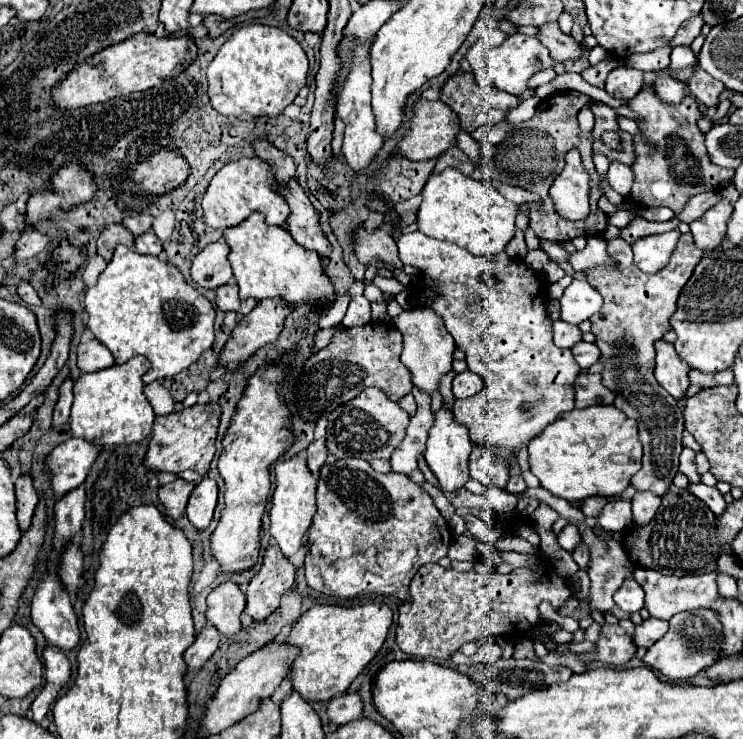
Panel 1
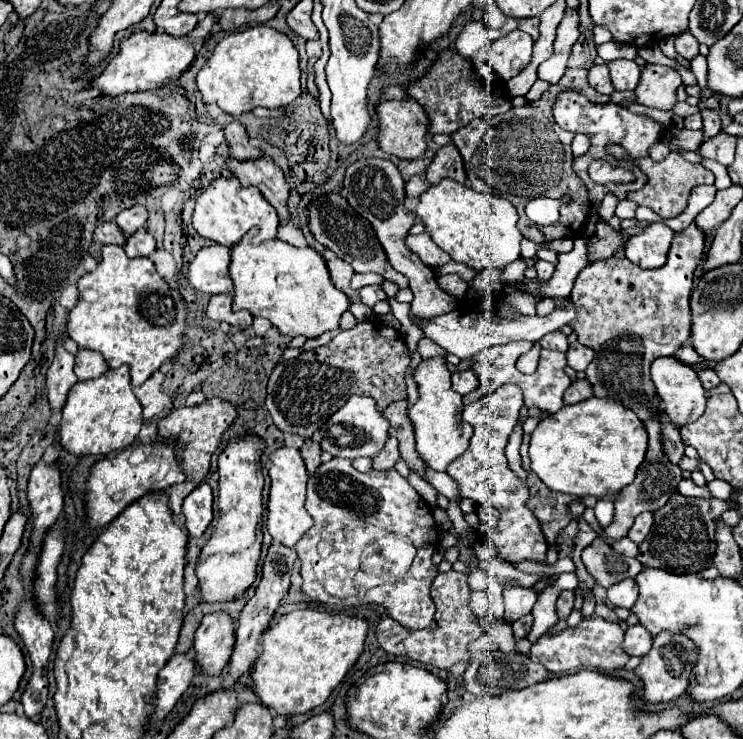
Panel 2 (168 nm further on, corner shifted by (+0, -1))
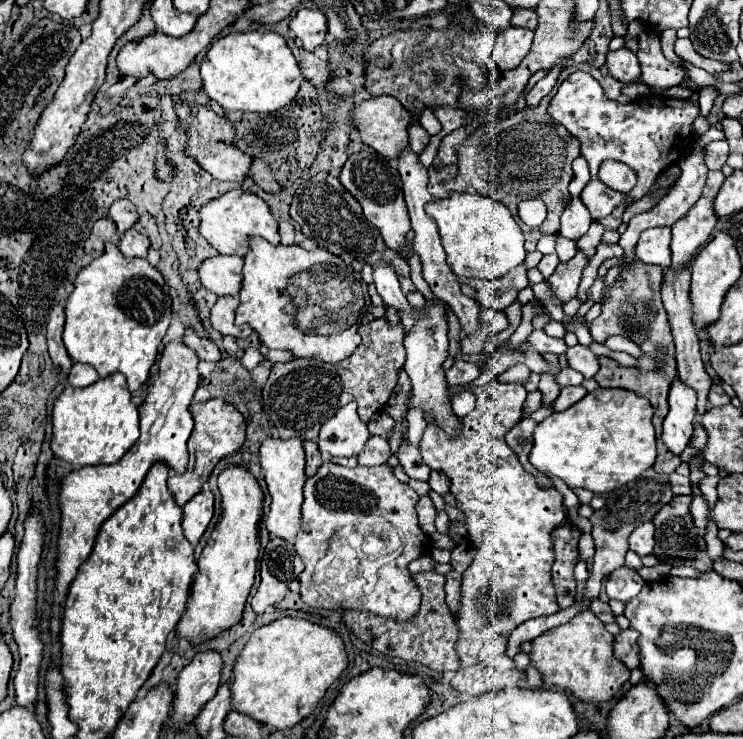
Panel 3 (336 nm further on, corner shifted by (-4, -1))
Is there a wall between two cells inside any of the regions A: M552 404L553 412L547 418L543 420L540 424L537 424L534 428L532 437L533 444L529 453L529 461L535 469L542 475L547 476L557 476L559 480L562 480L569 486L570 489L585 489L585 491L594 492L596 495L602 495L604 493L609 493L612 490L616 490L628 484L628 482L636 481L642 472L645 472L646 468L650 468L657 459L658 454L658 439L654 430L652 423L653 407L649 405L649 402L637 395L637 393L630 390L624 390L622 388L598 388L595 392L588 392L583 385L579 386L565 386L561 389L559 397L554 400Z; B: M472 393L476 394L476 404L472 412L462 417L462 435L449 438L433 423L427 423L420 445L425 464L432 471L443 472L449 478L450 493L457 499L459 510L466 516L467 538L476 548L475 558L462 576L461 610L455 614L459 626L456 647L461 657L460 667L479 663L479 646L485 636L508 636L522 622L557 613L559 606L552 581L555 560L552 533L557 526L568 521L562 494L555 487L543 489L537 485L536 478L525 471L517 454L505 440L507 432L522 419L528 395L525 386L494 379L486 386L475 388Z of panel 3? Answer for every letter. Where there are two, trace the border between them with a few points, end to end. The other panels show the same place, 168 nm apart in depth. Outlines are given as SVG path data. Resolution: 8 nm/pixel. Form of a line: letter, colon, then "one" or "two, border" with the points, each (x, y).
A: two, border (588, 393), (565, 409), (553, 411)
B: one

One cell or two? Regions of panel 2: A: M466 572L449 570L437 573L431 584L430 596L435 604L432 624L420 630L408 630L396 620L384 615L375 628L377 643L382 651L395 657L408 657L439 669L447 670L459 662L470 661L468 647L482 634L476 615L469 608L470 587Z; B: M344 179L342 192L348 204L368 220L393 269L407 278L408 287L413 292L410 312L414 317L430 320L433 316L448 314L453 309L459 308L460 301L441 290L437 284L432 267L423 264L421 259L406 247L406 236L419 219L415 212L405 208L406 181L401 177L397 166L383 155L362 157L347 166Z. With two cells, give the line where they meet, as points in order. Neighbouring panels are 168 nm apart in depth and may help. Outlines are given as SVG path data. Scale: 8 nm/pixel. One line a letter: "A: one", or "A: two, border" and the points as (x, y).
A: one
B: one

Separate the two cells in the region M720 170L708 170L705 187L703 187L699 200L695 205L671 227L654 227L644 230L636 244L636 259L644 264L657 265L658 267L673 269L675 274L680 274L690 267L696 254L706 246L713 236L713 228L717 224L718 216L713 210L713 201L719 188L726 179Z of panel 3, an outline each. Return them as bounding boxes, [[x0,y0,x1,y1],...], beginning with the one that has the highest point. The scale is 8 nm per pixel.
[[670,170,726,274],[636,227,672,268]]

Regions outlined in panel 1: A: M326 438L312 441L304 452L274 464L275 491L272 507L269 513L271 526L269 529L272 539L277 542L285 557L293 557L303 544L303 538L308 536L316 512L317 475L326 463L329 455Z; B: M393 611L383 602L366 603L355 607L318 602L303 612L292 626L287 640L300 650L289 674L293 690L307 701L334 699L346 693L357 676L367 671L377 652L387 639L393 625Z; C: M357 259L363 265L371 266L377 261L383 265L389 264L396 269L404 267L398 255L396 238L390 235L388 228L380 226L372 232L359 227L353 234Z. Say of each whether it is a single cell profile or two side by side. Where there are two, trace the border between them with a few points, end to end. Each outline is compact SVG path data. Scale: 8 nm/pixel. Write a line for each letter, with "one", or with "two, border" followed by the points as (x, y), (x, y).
A: two, border (305, 451), (307, 467), (316, 475)
B: one
C: one

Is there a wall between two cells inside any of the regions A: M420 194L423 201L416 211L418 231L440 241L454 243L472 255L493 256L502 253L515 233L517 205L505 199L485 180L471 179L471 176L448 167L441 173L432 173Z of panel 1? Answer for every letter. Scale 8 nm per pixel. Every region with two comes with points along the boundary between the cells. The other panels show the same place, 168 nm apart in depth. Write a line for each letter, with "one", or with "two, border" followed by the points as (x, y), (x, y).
A: one

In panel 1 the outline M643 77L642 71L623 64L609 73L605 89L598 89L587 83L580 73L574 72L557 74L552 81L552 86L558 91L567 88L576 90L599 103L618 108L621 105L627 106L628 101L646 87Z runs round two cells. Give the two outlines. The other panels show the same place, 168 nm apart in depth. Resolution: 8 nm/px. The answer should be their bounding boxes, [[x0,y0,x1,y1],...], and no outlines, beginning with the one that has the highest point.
[[605,64,646,102],[552,72,627,108]]

